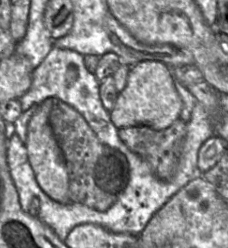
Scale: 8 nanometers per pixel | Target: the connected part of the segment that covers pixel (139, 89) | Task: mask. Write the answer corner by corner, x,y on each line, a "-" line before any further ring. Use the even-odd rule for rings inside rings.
143,61
130,66
125,88
119,92
110,111
112,123
118,128
147,126
164,130
180,118
182,100
175,87
172,68
160,61

